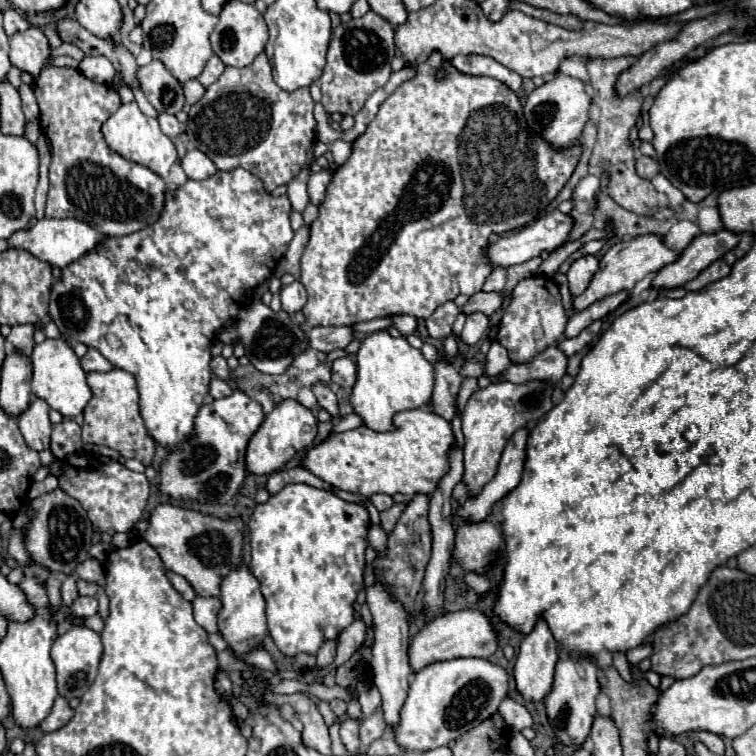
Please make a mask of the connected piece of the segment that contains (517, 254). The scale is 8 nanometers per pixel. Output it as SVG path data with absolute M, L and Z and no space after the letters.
M553 210L553 212L547 212L545 216L541 216L539 220L535 220L531 226L511 234L511 236L501 236L495 244L489 244L489 250L487 250L487 258L493 266L513 266L513 264L523 264L535 256L539 256L543 250L547 252L553 252L557 250L561 244L565 244L569 240L569 234L573 230L573 224L575 220L569 216L569 214L563 214L559 210Z

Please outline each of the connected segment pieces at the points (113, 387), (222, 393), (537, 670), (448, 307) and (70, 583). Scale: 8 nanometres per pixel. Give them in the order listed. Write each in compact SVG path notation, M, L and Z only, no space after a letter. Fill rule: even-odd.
M113 368L111 372L89 372L87 384L93 396L83 412L85 414L83 442L113 448L123 458L137 458L145 466L151 464L155 452L155 440L149 436L139 412L139 392L137 392L135 376L127 370Z
M213 378L211 384L209 384L209 392L213 398L225 398L227 394L233 392L233 388L225 382L225 380L219 380L219 378Z
M539 616L533 630L523 636L515 662L517 690L525 700L537 702L549 694L557 658L559 646L547 622L543 622L543 616Z
M447 302L443 306L439 306L429 318L427 318L427 330L431 334L431 338L443 340L451 334L455 316L459 314L459 308L453 302Z
M67 576L67 580L61 586L61 596L63 596L63 604L71 606L73 600L77 598L77 582L73 576Z

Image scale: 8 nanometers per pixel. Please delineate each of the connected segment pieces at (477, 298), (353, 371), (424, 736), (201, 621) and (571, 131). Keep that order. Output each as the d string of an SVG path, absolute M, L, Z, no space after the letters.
M479 292L479 294L473 294L467 304L463 306L463 312L465 314L471 314L471 312L483 312L485 316L491 316L495 310L499 310L503 304L503 294L501 292Z
M339 358L331 364L331 380L335 384L339 384L341 388L351 388L355 384L355 378L357 378L357 368L355 368L355 362L351 358Z
M455 658L447 662L431 662L415 672L409 696L401 710L401 724L393 730L395 742L405 750L433 750L447 746L451 740L463 736L491 714L497 712L501 700L507 696L509 674L499 664L487 658Z
M197 596L193 600L193 614L195 614L195 622L199 626L203 626L207 632L219 634L219 626L217 626L217 616L219 610L223 608L223 604L219 602L219 598L203 598Z
M557 70L553 80L545 82L543 86L535 88L529 94L523 110L525 110L527 124L535 132L539 132L553 148L567 148L581 136L583 126L587 122L589 104L591 104L591 96L585 92L583 80L567 76L561 70Z

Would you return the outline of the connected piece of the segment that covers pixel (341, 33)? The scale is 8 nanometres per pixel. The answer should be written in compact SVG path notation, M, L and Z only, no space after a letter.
M369 10L361 18L351 18L349 22L339 24L331 32L327 64L319 78L319 86L323 92L321 104L325 110L355 116L365 100L381 86L387 84L391 76L391 60L395 58L395 42L393 28L385 18L379 18L373 10Z

